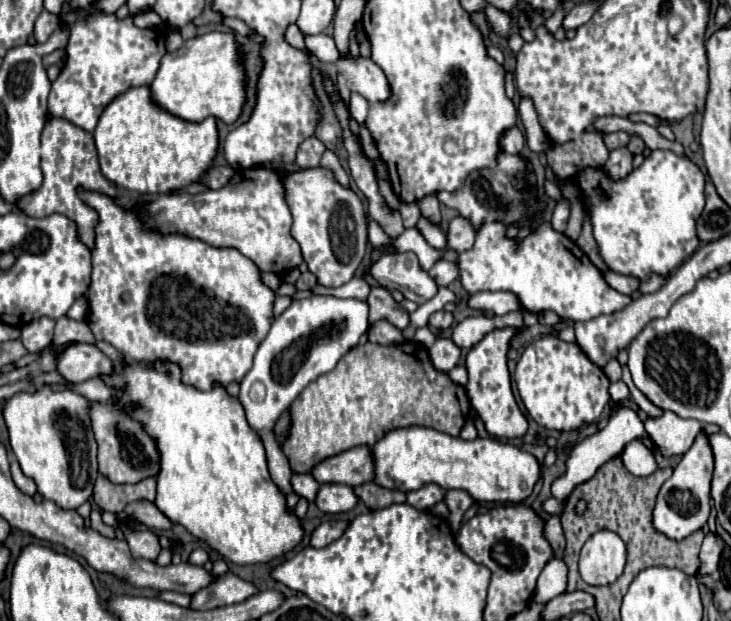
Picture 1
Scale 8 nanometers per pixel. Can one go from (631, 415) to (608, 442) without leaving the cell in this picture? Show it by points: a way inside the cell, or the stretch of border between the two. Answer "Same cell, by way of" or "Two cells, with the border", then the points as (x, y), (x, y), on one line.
Same cell, by way of (622, 419)

